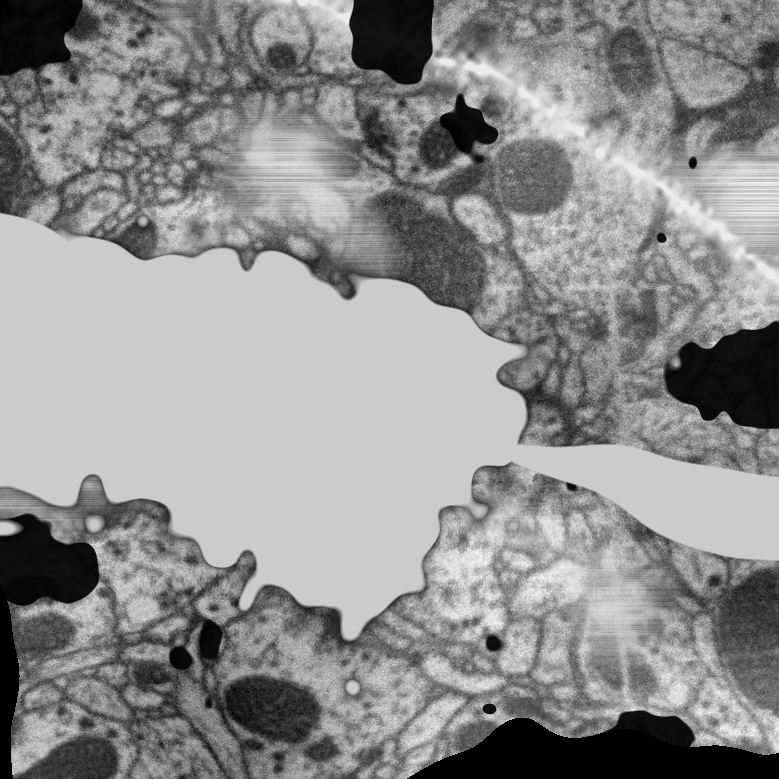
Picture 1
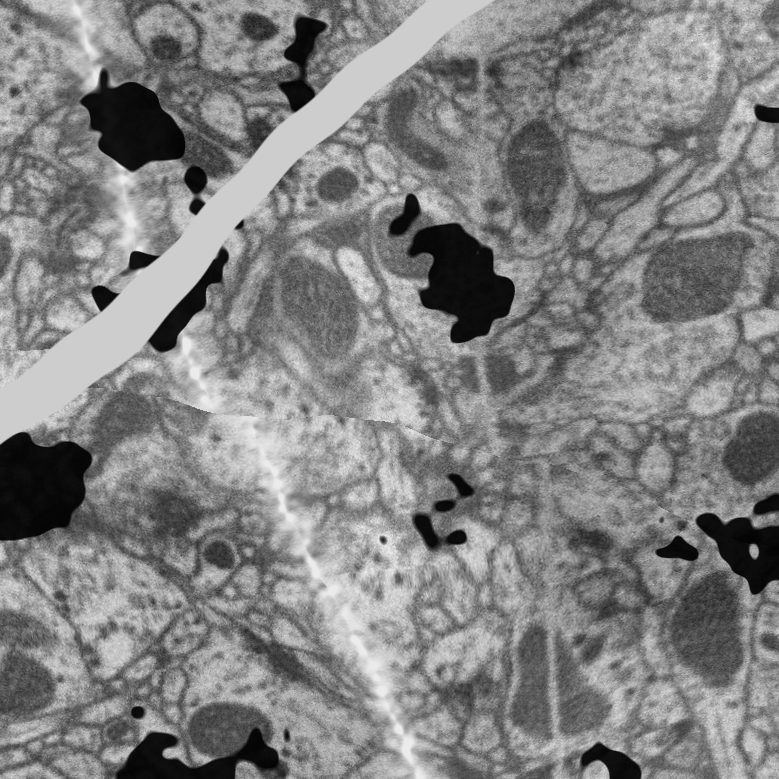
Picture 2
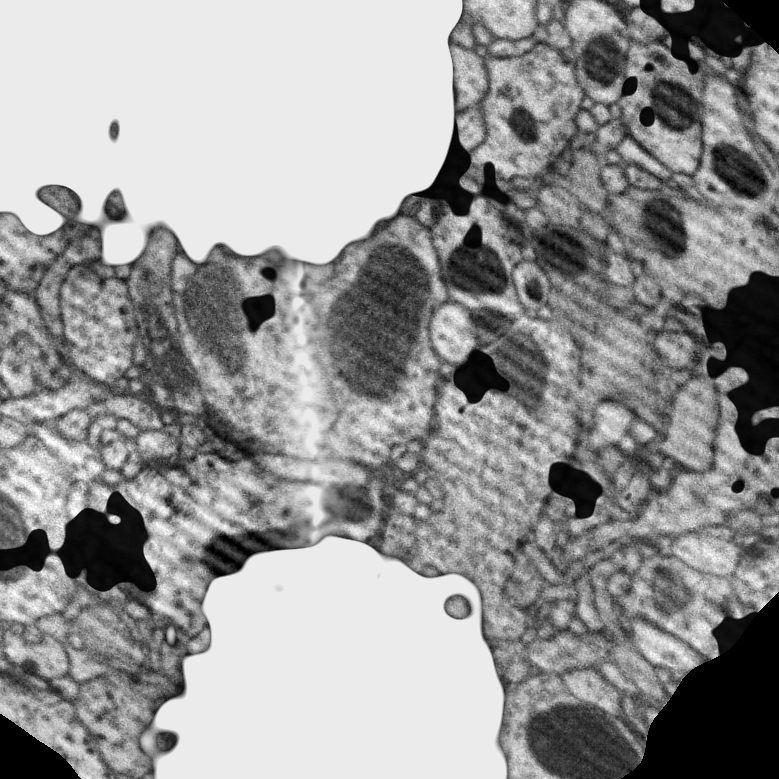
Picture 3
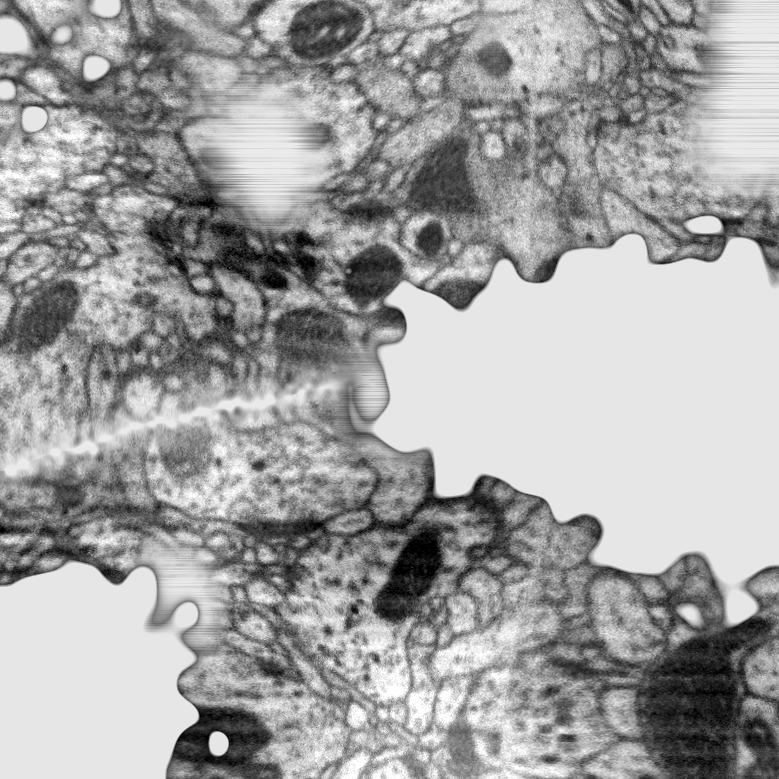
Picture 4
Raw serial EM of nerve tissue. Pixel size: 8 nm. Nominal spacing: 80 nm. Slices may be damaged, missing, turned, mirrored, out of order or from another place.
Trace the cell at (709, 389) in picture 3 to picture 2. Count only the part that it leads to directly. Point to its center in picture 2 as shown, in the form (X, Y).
(606, 168)

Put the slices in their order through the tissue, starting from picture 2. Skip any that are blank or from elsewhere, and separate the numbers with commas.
2, 1, 4, 3

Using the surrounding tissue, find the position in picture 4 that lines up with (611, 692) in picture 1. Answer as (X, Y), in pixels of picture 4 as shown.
(487, 761)

